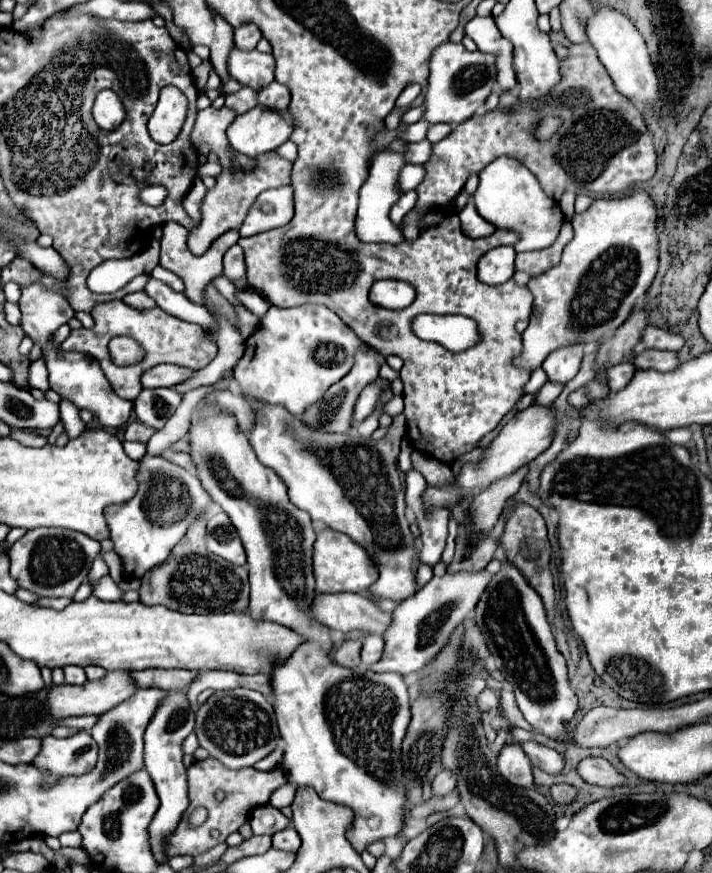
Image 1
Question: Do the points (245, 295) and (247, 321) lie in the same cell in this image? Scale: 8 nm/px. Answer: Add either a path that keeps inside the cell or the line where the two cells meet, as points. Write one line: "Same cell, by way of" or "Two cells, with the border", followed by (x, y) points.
Two cells, with the border (240, 304), (244, 305), (244, 307), (247, 307), (250, 311), (252, 311), (252, 313), (255, 313), (258, 317), (262, 318)

